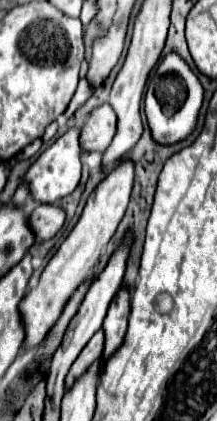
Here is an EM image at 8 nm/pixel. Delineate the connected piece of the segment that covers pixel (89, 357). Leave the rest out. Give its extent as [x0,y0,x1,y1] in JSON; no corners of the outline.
[66,329,104,389]

